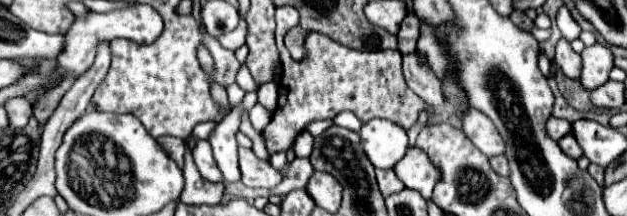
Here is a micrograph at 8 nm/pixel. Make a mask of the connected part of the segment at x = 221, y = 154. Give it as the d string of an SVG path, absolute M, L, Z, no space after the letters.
M247 93L243 99L241 107L231 109L231 113L215 127L213 135L207 139L211 149L213 149L213 157L225 177L225 181L239 181L239 163L237 163L237 141L235 135L239 131L239 119L241 119L241 111L243 109L251 109L257 103L257 93Z

